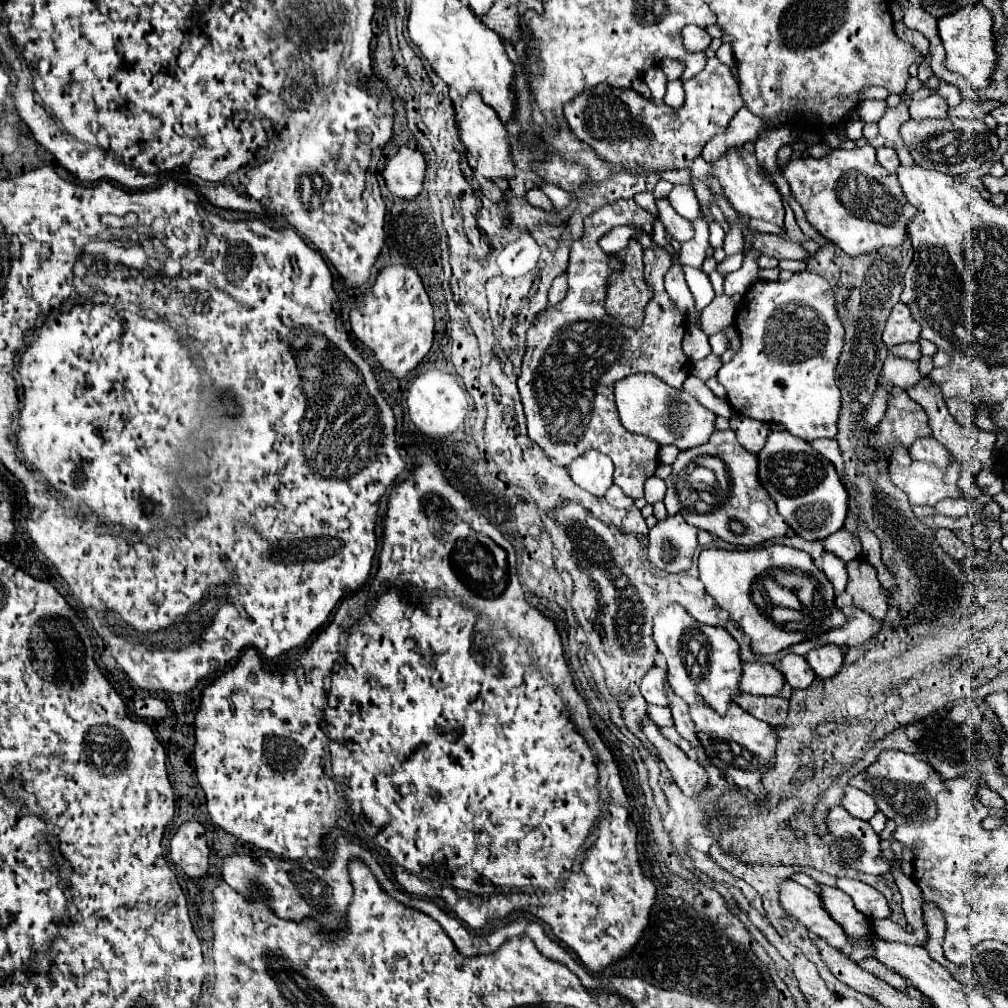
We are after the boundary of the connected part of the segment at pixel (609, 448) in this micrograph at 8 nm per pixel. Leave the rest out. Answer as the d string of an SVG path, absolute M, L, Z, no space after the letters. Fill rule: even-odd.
M633 200L607 204L585 218L585 236L571 246L569 266L565 272L569 280L567 296L559 304L539 312L535 322L531 322L517 386L525 408L529 436L545 450L551 462L557 466L569 466L569 462L583 452L599 450L615 464L613 484L623 488L627 496L641 498L645 480L657 470L659 444L647 436L629 432L621 424L613 386L617 380L641 372L657 374L659 380L679 390L683 380L689 376L691 362L681 350L685 318L675 310L663 288L663 276L671 266L671 256L667 252L645 252L645 282L651 286L653 298L647 302L645 320L637 330L621 326L603 310L607 276L611 270L619 268L619 262L611 258L611 254L605 254L597 246L597 240L611 228L631 222L651 234L653 216L641 210ZM555 402L561 402L561 406L555 406Z

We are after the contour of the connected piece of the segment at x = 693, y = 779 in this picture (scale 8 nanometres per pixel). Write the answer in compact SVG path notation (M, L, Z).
M643 716L639 720L639 724L641 724L643 734L655 746L657 758L671 770L675 784L685 794L693 796L701 788L707 786L707 774L705 774L703 766L697 760L687 758L687 754L683 750L679 750L679 746L675 746L673 742L667 742L667 738L663 738L663 734L659 734L659 726L655 726L655 722L649 716Z

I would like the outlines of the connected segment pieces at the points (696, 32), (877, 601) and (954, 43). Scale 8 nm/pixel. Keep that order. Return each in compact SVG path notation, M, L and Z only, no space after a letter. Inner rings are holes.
M695 24L685 26L681 36L683 36L683 46L685 46L687 52L705 52L709 42L711 42L709 34L703 28L695 26Z
M863 558L847 562L847 570L849 570L847 594L853 598L853 604L867 610L873 618L883 620L887 614L887 598L879 586L877 572Z
M977 2L973 6L957 10L955 14L939 18L937 24L939 24L939 36L947 52L947 60L945 60L947 70L963 74L975 90L989 88L993 82L993 74L997 70L997 62L999 62L999 54L995 48L995 36L993 36L991 12L981 2Z

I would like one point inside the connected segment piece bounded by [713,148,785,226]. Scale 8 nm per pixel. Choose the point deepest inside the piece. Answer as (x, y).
(752, 194)

